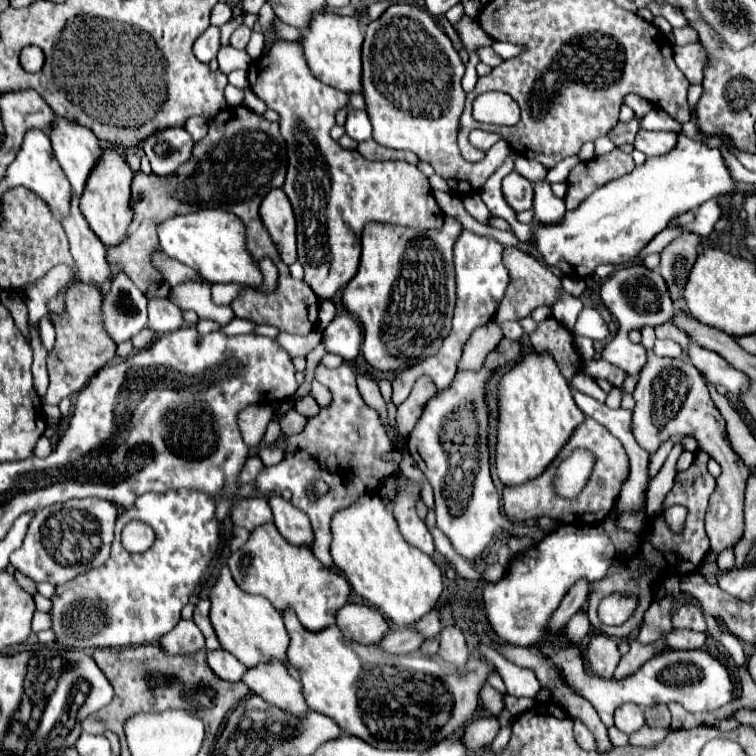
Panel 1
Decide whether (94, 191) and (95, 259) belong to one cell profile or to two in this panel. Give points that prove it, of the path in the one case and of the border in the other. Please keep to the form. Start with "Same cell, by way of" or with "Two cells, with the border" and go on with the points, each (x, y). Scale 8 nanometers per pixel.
Two cells, with the border (80, 197), (79, 208), (85, 220), (87, 220), (91, 230), (95, 232), (97, 238), (106, 247)

